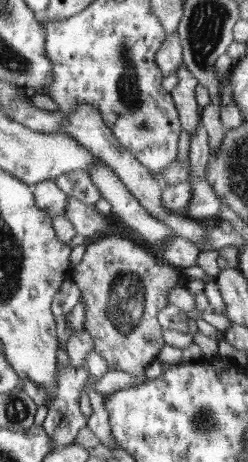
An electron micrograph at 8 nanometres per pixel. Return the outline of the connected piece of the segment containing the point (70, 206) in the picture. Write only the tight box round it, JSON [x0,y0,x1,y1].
[65,195,116,240]

